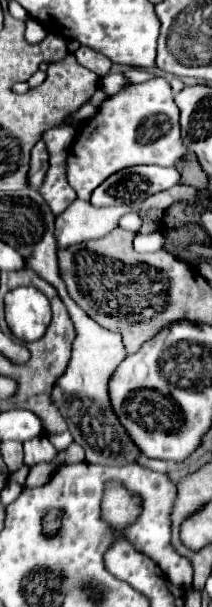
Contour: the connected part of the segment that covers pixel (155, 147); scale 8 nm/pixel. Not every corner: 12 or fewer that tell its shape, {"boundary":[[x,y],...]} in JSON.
{"boundary":[[165,78],[129,84],[83,120],[65,160],[77,198],[183,154]]}

